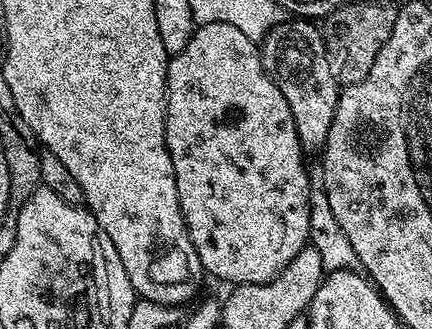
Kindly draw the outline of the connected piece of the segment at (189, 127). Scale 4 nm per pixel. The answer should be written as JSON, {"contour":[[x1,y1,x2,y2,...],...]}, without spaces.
{"contour":[[232,23,198,25,188,40,188,45,169,58,166,67,166,149,170,153,176,175,176,191,186,230,192,239,192,247,196,247,196,255,202,268,209,276,211,273,222,281,230,281,231,286,268,283,276,275,280,275,280,271,284,271,284,267,288,267,288,263,292,263,292,259,296,259,296,255,300,255,300,251,306,248,311,240,310,173,306,170,307,158,302,151,300,135,296,131,288,99,284,99,280,87,276,87,276,83,262,66,259,46,251,37,244,35,244,31,232,27]]}

